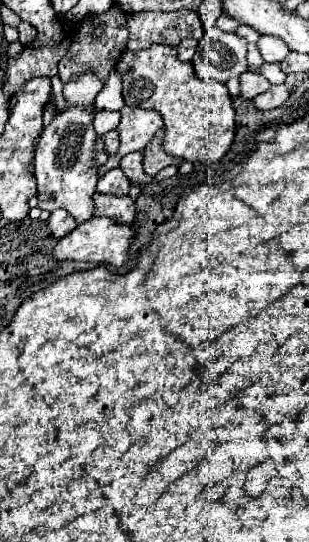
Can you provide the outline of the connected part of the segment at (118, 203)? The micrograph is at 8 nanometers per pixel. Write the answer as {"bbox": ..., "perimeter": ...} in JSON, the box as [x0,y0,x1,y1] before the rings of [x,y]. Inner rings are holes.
{"bbox":[93,192,135,224],"perimeter":[[[95,192],[93,204],[95,204],[95,216],[107,216],[117,224],[131,224],[135,218],[133,198],[129,196],[103,196]]]}

